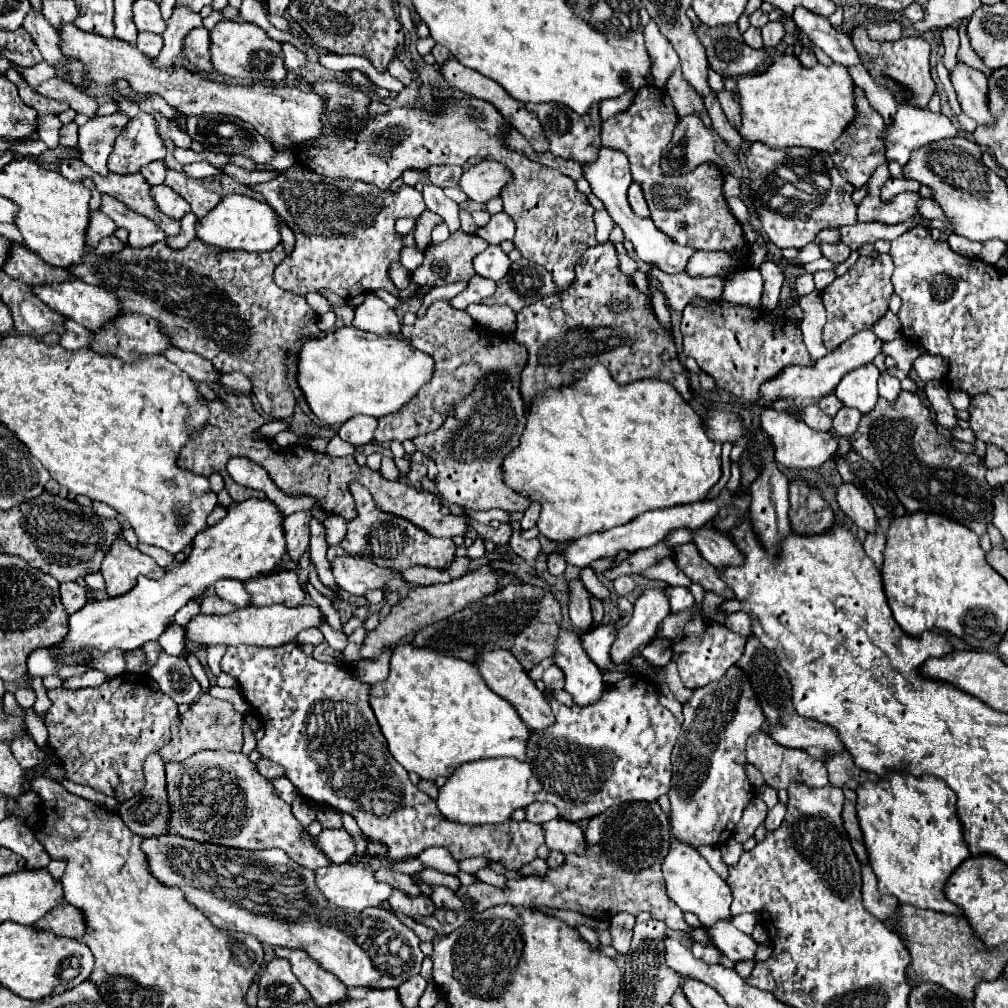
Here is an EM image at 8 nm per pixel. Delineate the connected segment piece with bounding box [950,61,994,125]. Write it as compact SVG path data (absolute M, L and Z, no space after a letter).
M956 61L956 67L950 73L952 85L958 93L958 101L962 111L972 117L978 125L994 123L994 117L988 111L986 95L988 95L988 81L986 75L962 61Z

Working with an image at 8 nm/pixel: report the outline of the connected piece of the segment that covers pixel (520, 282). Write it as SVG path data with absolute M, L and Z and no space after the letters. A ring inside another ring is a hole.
M520 259L520 261L512 263L506 277L498 281L496 293L490 299L486 299L484 303L508 305L518 313L522 307L532 305L538 299L544 299L550 295L560 295L560 293L562 291L556 287L552 273L544 271L544 267L540 267L528 259Z

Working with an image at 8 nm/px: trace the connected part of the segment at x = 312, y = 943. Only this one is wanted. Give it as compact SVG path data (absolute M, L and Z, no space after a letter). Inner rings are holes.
M166 833L160 837L144 839L142 851L148 857L150 873L166 887L180 887L188 903L200 909L214 927L254 935L260 943L268 943L272 947L302 949L348 987L390 989L392 985L400 985L420 973L420 965L424 961L424 953L420 951L420 939L396 917L396 913L386 907L370 907L360 913L332 907L316 889L314 873L306 867L296 865L280 849L246 851L234 847L220 847L214 843L196 843L194 839ZM220 859L224 859L226 877L220 877Z

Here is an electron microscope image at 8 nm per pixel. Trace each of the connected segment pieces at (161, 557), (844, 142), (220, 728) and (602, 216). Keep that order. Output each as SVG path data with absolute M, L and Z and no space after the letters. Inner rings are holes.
M138 545L138 549L142 551L142 553L146 553L146 555L150 555L160 567L170 567L172 563L174 563L174 555L172 553L168 553L168 551L164 551L164 549L158 549L158 547L150 547L150 545Z
M862 89L856 91L856 109L858 109L858 115L850 123L850 127L844 131L844 135L838 139L838 143L836 143L838 151L832 155L832 161L834 161L836 169L840 171L840 175L844 179L848 179L854 185L854 189L860 189L868 183L872 171L876 171L876 167L886 163L886 159L884 159L884 137L882 137L886 125L884 125L884 119L880 117L880 113L874 111L872 105L868 103Z
M204 693L196 703L190 705L190 709L184 715L180 715L172 723L172 743L160 749L160 757L164 759L164 763L172 763L172 761L182 761L194 755L196 751L206 751L206 749L212 749L212 751L228 749L228 751L240 753L244 743L242 725L244 725L244 717L236 713L230 703L218 701L210 697L210 693Z
M596 211L594 213L594 223L596 223L596 239L598 243L604 243L610 239L610 233L614 229L614 221L606 211Z

